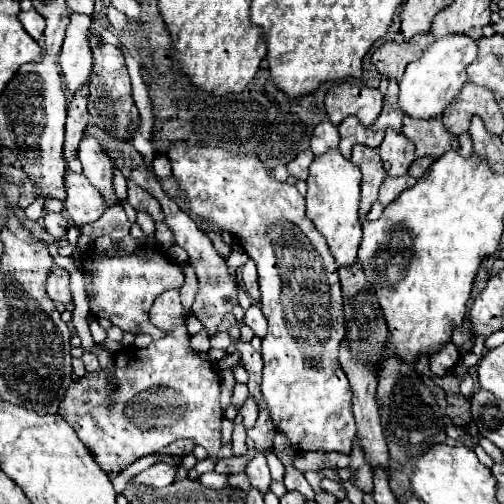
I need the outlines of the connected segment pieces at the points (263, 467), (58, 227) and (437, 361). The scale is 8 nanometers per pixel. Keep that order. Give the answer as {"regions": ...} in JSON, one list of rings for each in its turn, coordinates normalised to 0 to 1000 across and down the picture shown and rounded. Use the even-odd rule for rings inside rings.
{"regions":[[[[506,893],[506,909],[494,913],[494,921],[490,921],[490,929],[486,929],[486,940],[494,944],[498,960],[502,960],[506,968],[514,968],[522,980],[534,972],[538,940],[534,940],[534,925],[530,925],[526,901],[518,901],[518,897]]],[[[93,421],[89,425],[89,456],[109,472],[125,468],[133,460],[133,433],[117,421]]],[[[887,679],[867,698],[855,698],[851,702],[855,734],[867,746],[879,746],[883,738],[891,738],[907,722],[907,714],[911,714],[911,702],[907,702],[907,690],[903,690],[899,679]]]]}

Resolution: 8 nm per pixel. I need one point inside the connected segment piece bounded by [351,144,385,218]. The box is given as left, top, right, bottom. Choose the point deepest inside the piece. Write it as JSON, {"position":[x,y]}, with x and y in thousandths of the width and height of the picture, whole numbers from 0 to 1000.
{"position":[730,315]}

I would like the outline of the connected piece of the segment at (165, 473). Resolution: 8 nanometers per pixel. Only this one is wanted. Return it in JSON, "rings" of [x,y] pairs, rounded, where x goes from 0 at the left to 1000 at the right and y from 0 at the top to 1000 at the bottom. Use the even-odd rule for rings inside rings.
{"rings":[[[312,917],[308,925],[276,937],[264,948],[264,956],[268,960],[284,960],[292,968],[323,968],[323,964],[331,964],[331,960],[343,956],[347,937],[351,937],[351,929],[343,929],[343,925],[327,921],[327,917]]]}

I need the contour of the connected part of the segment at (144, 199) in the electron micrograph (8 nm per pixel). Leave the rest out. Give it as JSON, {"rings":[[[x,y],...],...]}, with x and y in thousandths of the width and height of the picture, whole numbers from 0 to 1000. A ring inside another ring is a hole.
{"rings":[[[252,357],[252,401],[268,413],[268,417],[292,417],[300,425],[304,437],[323,437],[323,421],[315,401],[284,373],[276,373],[272,365],[264,365],[264,357]]]}

